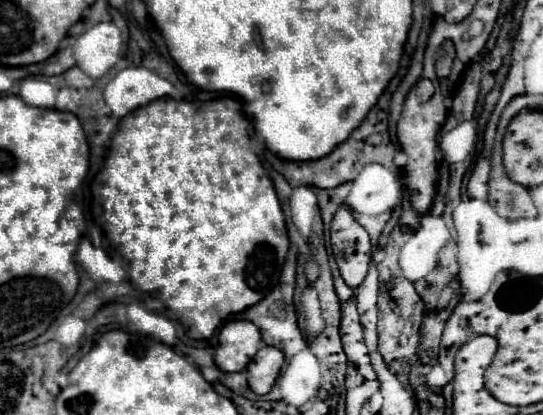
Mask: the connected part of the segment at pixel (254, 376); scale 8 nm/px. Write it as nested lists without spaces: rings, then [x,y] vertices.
[[[263,346],[255,354],[255,358],[249,362],[249,386],[255,394],[267,394],[283,366],[283,352],[273,346]]]

